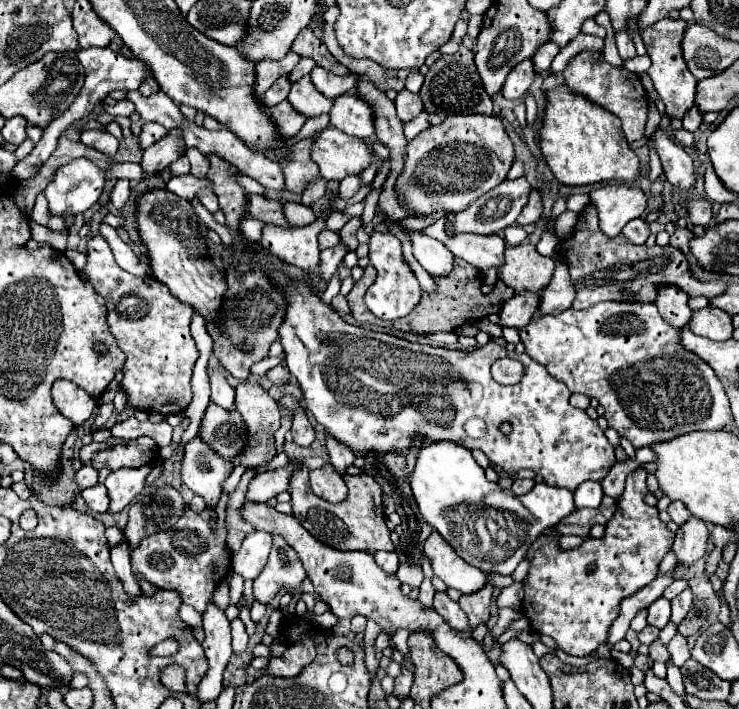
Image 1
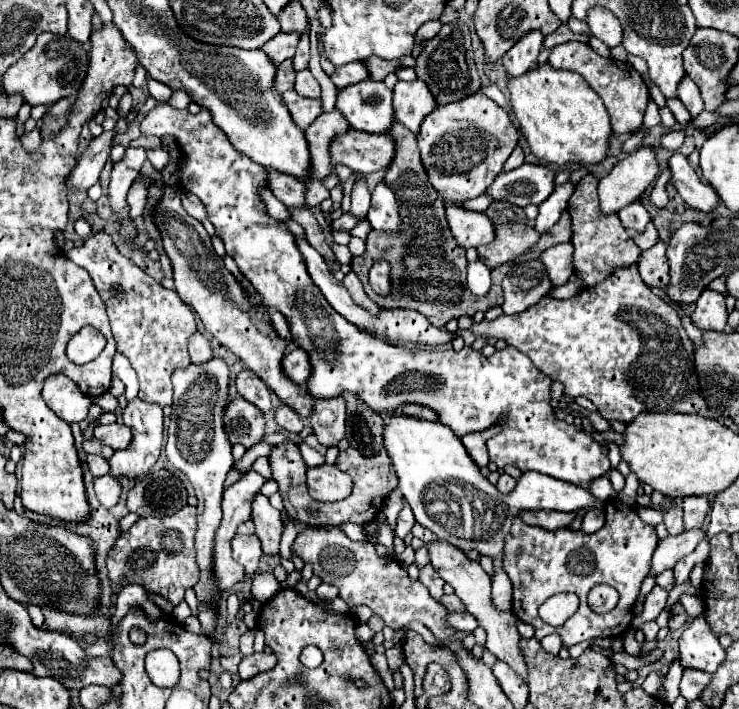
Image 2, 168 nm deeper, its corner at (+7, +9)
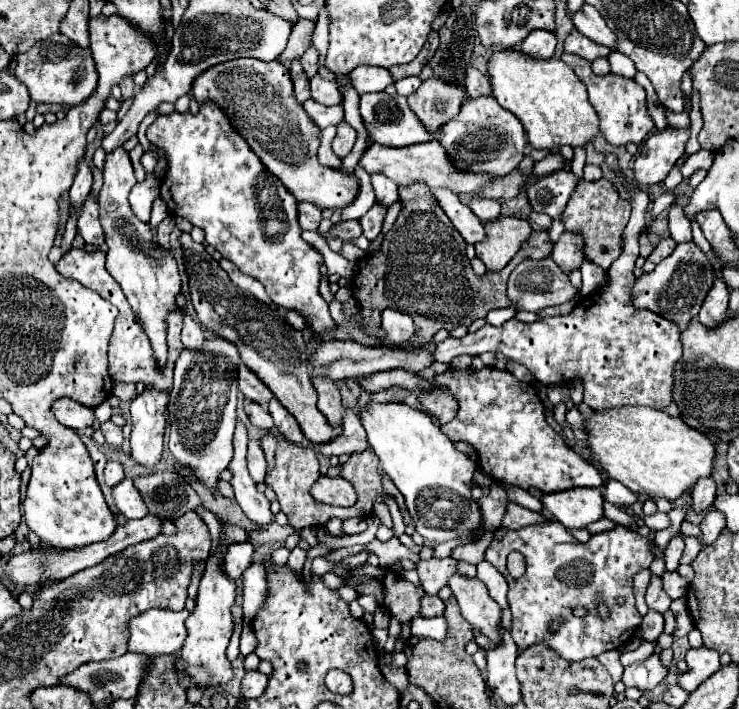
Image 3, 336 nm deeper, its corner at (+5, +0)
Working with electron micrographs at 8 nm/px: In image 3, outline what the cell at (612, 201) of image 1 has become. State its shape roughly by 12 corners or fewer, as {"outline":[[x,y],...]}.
{"outline":[[664,128],[642,142],[634,186],[664,180],[684,154],[688,128]]}

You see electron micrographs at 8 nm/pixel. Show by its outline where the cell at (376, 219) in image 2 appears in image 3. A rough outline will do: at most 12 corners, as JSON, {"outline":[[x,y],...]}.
{"outline":[[374,174],[376,204],[390,208],[398,202],[398,186]]}

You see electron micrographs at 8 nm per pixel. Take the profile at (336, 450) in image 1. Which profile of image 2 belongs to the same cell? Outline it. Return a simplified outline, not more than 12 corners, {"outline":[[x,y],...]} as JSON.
{"outline":[[342,395],[316,399],[310,417],[326,447],[345,438],[346,401]]}

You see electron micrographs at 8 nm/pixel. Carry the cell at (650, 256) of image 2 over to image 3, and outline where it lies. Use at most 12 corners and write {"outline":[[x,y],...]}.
{"outline":[[672,238],[660,240],[642,270],[652,272],[658,262],[674,252]]}

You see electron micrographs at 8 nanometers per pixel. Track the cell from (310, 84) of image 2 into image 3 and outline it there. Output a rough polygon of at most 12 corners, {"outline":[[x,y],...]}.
{"outline":[[310,78],[312,98],[324,106],[342,104],[334,82]]}

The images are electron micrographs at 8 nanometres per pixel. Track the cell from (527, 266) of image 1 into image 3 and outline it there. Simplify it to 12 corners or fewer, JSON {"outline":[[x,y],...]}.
{"outline":[[514,216],[486,226],[476,244],[488,272],[500,272],[530,238]]}

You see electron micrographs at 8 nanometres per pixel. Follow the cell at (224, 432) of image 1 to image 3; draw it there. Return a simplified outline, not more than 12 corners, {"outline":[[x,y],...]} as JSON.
{"outline":[[246,404],[252,426],[270,430],[274,426],[272,416],[258,404]]}

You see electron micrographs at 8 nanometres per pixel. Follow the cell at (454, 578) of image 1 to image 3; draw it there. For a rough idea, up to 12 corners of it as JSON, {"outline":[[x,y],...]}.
{"outline":[[482,580],[448,582],[462,616],[502,646],[502,608]]}

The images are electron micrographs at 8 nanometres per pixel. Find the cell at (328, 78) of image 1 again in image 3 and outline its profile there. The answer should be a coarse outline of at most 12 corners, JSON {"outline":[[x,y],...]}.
{"outline":[[354,68],[358,94],[382,92],[394,82],[386,68]]}

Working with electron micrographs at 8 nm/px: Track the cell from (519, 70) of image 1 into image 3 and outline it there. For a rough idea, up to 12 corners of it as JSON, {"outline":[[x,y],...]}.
{"outline":[[530,32],[520,44],[524,56],[552,58],[554,32]]}

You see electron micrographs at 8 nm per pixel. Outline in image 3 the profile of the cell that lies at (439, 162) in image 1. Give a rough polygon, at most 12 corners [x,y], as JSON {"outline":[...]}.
{"outline":[[490,96],[468,98],[436,140],[462,172],[508,176],[528,144]]}

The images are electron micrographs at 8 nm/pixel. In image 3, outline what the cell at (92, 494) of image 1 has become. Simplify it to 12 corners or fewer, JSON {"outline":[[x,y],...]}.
{"outline":[[126,478],[112,488],[116,508],[126,518],[148,514],[144,500]]}

